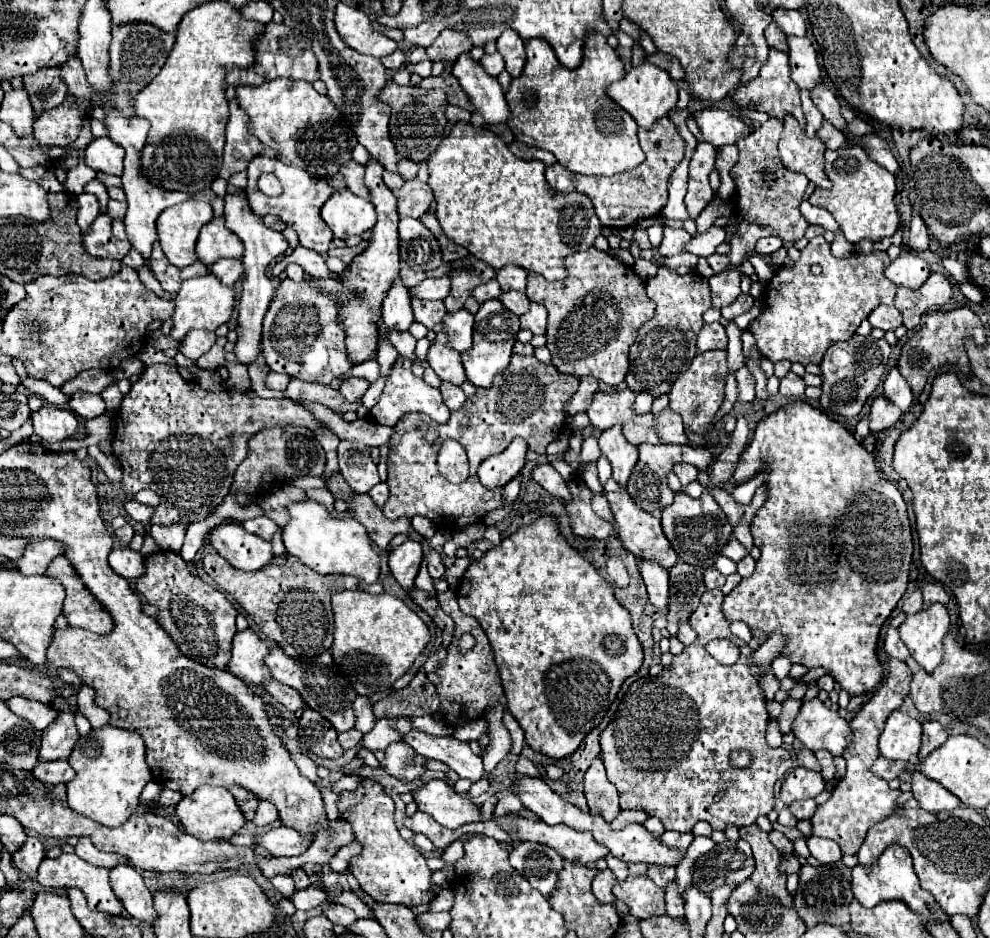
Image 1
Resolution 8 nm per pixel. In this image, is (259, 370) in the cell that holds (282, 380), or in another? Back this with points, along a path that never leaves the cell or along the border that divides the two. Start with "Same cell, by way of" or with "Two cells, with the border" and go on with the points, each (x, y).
Two cells, with the border (271, 372), (268, 373), (268, 376), (266, 377), (266, 387), (268, 387), (268, 389), (271, 390), (284, 392)

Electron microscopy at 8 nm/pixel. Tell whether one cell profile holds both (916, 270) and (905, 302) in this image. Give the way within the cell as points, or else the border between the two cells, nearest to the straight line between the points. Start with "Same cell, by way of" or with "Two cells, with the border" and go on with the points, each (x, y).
Two cells, with the border (897, 286), (913, 290), (920, 289), (920, 287), (922, 287), (922, 285), (924, 285), (924, 283), (928, 280), (932, 268)

